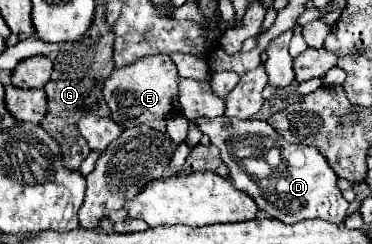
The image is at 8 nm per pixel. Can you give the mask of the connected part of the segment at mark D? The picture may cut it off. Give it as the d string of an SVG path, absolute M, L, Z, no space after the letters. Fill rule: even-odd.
M197 119L195 121L215 147L221 151L223 163L229 167L229 181L239 191L247 193L267 217L283 223L295 223L301 219L327 219L331 223L343 223L349 203L341 195L337 185L339 175L331 169L327 159L307 145L287 143L275 133L267 121L259 119ZM283 147L283 159L273 149Z

